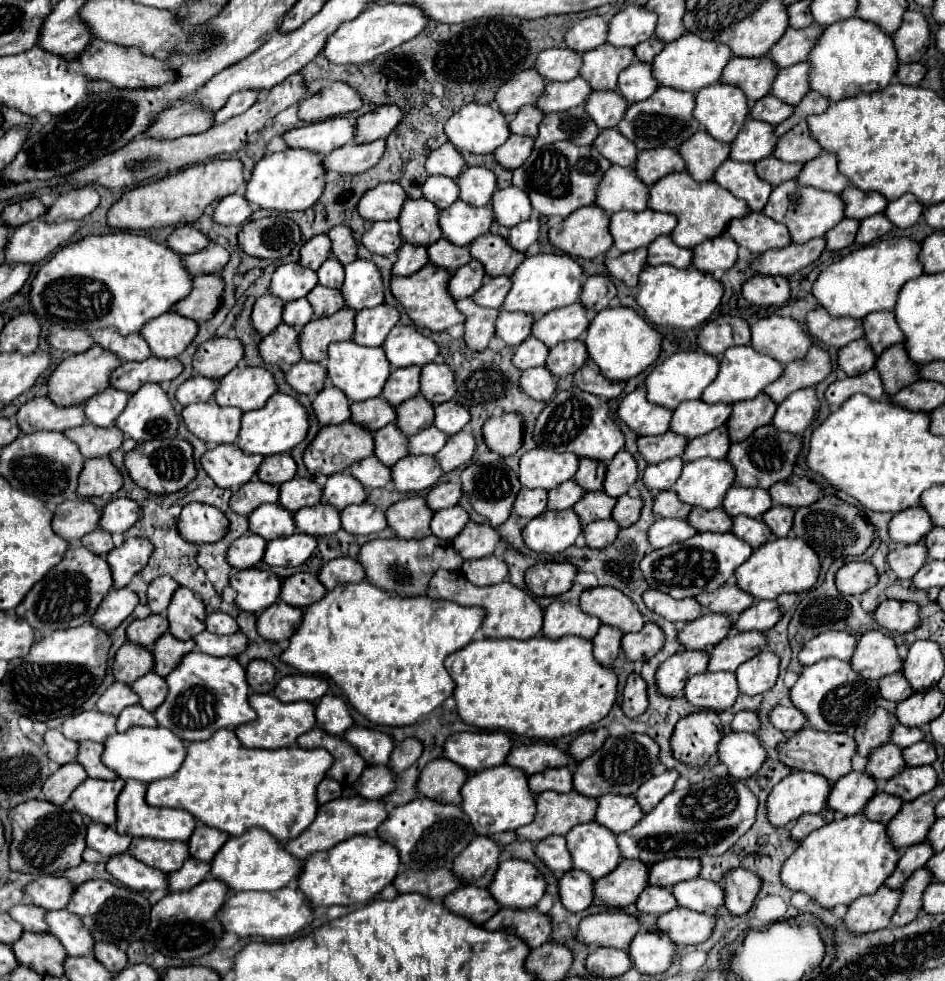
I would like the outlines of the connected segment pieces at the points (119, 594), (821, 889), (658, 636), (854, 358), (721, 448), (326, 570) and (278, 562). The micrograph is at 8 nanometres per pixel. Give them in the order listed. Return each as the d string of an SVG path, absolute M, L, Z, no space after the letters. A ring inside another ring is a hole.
M113 588L105 600L99 604L93 624L105 632L115 630L127 616L133 614L135 606L139 604L139 596L129 588Z
M865 814L837 818L817 832L811 832L797 852L783 864L781 880L791 890L801 890L825 908L851 904L863 894L873 894L895 870L899 850L887 836L883 822L869 820Z
M647 622L641 632L633 632L633 634L629 632L623 636L623 650L629 660L645 662L659 652L663 642L665 642L663 630L657 624Z
M865 338L855 340L839 350L839 368L843 368L847 376L857 376L871 370L875 362L877 356Z
M727 426L715 428L713 432L709 432L707 436L697 436L689 442L685 454L681 456L683 462L691 462L697 458L725 458L729 452L731 440L729 440L729 430Z
M335 558L331 562L327 562L321 572L319 572L319 580L327 590L333 590L339 584L347 584L347 582L363 582L365 580L365 570L363 566L353 560L353 558Z
M293 534L287 538L277 538L267 544L265 558L269 566L301 566L317 548L315 536Z

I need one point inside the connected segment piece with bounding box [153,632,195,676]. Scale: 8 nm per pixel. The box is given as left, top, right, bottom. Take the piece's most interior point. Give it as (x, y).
(168, 650)

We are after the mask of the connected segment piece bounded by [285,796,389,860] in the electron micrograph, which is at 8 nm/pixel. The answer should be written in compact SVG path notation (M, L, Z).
M361 796L337 798L333 802L327 802L325 806L319 806L319 812L317 812L317 818L313 820L313 824L299 838L287 842L285 848L293 856L305 860L311 854L321 852L321 850L329 850L335 844L339 844L339 842L343 842L347 838L353 838L357 834L373 834L379 828L379 824L385 822L387 816L389 816L389 812L387 812L383 800L365 800Z

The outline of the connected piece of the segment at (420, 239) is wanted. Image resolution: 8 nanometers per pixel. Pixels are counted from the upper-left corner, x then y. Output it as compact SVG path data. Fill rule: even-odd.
M419 198L419 200L407 200L401 216L399 216L399 224L401 224L401 238L409 244L435 244L443 232L441 226L437 226L437 216L439 216L439 208L433 206L433 202Z

